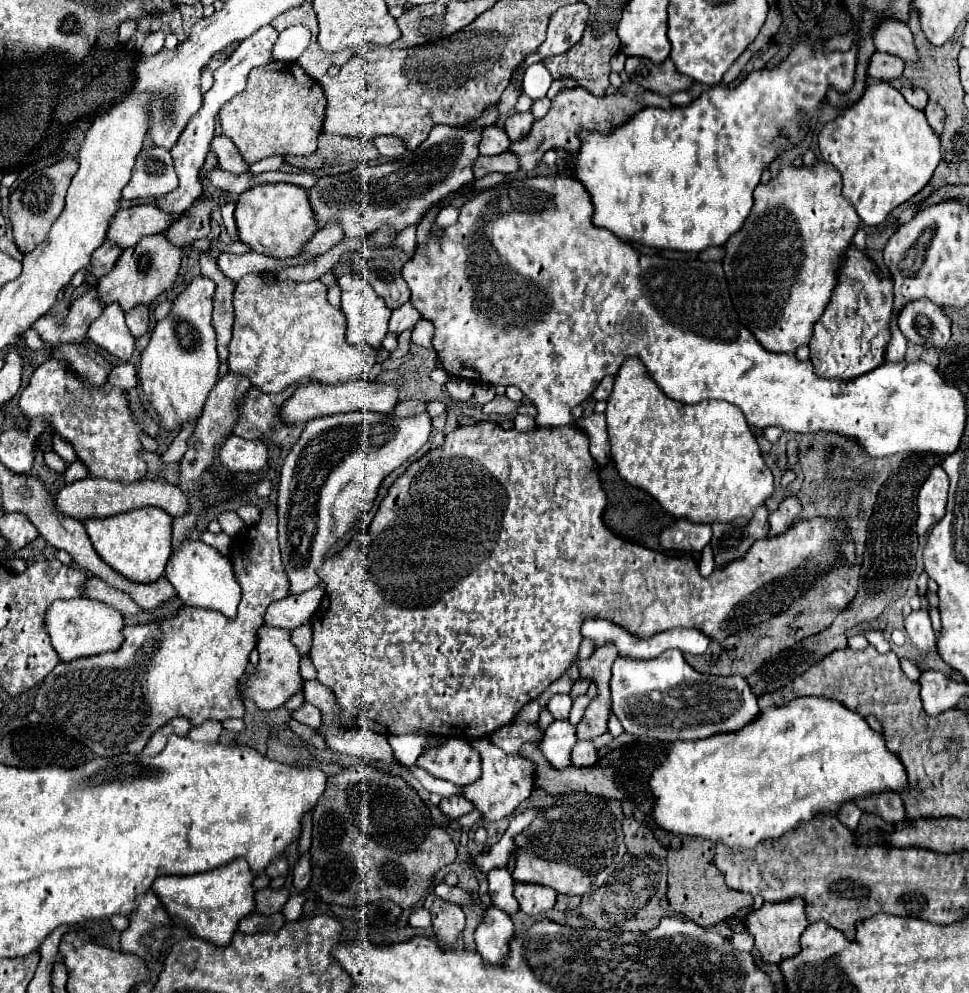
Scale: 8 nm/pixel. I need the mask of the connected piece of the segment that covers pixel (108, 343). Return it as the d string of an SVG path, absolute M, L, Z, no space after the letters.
M119 303L105 305L101 317L91 323L87 335L95 345L99 345L121 361L127 361L135 347L135 337L125 323L125 313Z

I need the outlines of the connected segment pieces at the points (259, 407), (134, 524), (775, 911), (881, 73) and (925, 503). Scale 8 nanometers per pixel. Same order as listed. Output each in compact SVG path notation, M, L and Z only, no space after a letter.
M255 387L249 389L249 395L245 397L243 403L243 413L241 419L237 421L233 433L243 437L243 439L271 439L277 445L293 445L301 431L303 425L289 429L285 425L279 423L279 407L283 405L283 401L293 395L295 387L287 387L285 391L277 393L277 395L265 395L261 391L257 391Z
M143 507L111 519L91 519L85 523L85 529L95 551L107 565L129 581L153 583L161 579L171 557L171 523L173 517L169 517L163 509Z
M799 897L785 901L785 903L777 903L777 905L763 903L763 907L759 911L751 911L745 917L745 929L747 929L747 933L753 935L755 949L761 953L761 959L771 965L799 953L799 937L805 931L805 927L807 927L805 903Z
M877 51L871 57L871 65L869 65L867 73L869 73L869 77L891 83L891 81L895 81L895 79L899 79L903 75L903 61L899 57Z
M935 467L935 471L927 477L917 495L919 519L916 522L916 533L919 537L925 537L931 525L935 525L945 515L947 491L949 491L949 477L941 467Z

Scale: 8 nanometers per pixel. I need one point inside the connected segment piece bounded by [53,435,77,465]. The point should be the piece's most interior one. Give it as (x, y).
(60, 446)

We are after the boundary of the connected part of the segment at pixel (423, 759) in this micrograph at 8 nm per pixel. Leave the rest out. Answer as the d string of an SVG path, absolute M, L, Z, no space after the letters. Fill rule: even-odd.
M445 739L443 745L427 749L419 755L417 767L423 767L437 779L445 779L457 785L469 785L481 775L479 755L465 743L465 739Z

